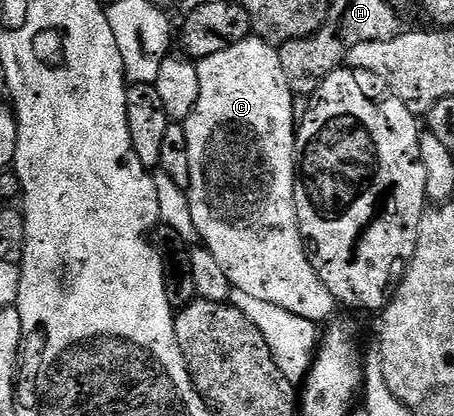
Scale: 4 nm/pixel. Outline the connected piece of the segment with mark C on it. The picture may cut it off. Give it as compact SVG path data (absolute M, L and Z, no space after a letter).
M249 37L238 41L238 45L230 45L230 49L222 49L222 53L214 53L210 57L196 63L198 69L198 105L190 117L183 120L186 133L186 149L190 153L190 181L186 188L190 217L194 221L194 229L202 244L218 263L225 277L232 282L235 290L250 293L250 297L258 297L258 301L268 301L270 305L278 305L278 309L286 309L298 317L312 320L320 325L333 318L332 310L337 310L338 304L331 293L322 285L312 268L312 260L306 250L304 236L300 234L300 222L296 216L294 205L294 189L296 188L296 129L298 126L298 107L292 104L294 88L286 81L286 73L282 73L282 61L279 50L264 39Z

